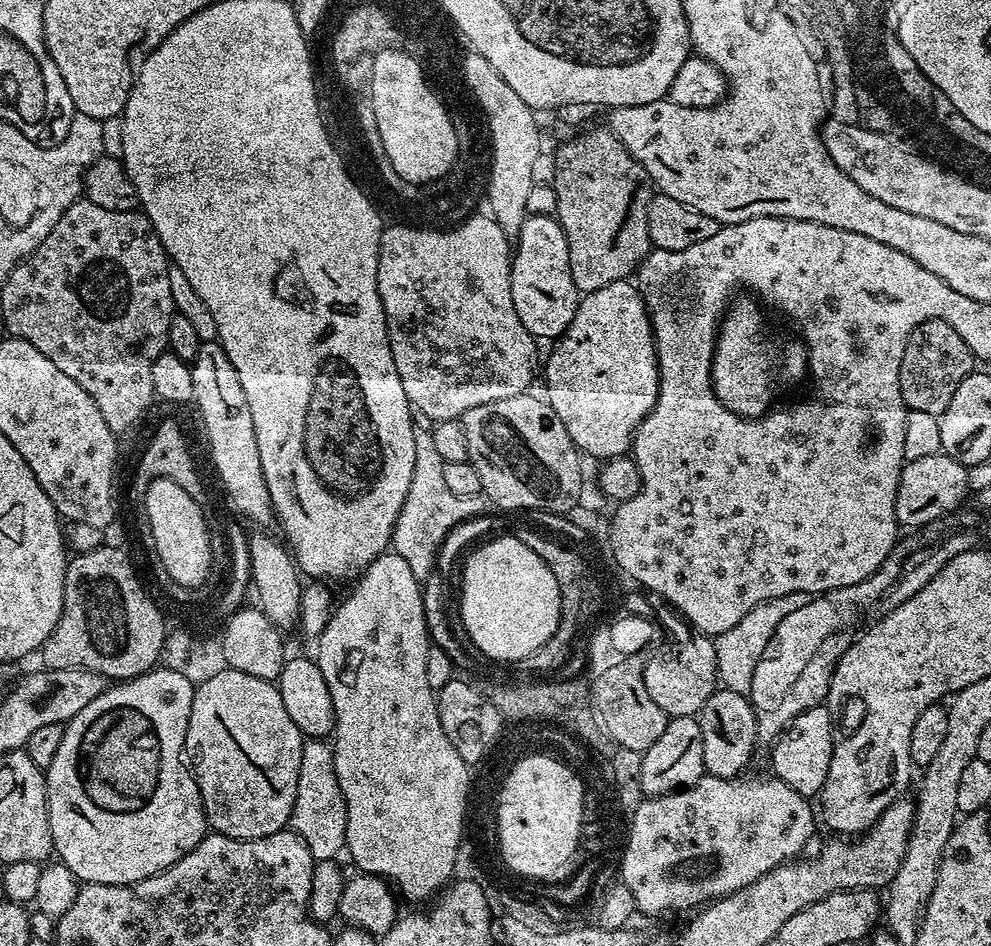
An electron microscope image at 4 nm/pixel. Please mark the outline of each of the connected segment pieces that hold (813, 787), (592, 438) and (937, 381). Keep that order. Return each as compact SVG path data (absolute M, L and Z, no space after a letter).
M827 707L811 708L798 714L798 718L794 718L794 722L790 722L790 726L771 745L771 771L782 782L786 782L790 790L798 790L798 794L809 798L819 797L824 789L826 774L830 774L833 727Z
M631 279L610 282L600 290L581 295L574 322L551 345L552 353L542 364L542 380L548 387L549 406L562 418L566 434L576 443L585 457L597 456L597 461L623 456L632 447L638 426L656 405L660 389L660 371L656 357L656 339L652 333L652 319L644 304L639 287Z
M927 320L919 324L906 342L900 367L900 393L909 412L922 410L940 416L950 406L954 390L962 386L962 378L974 371L974 357L970 346L958 328L945 320Z

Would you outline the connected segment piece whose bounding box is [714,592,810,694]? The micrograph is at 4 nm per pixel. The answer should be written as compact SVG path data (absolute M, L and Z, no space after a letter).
M795 592L779 596L773 600L762 602L742 618L742 622L730 626L721 636L715 637L716 646L716 675L719 683L735 692L748 693L750 682L754 678L754 666L758 666L758 658L762 658L762 650L770 642L774 630L778 630L778 622L786 618L786 614L794 614L794 610L804 610L810 603L809 593Z

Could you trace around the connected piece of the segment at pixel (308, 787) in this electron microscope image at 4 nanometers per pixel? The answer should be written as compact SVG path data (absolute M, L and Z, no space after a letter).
M320 738L307 739L303 746L298 794L295 795L289 827L310 846L314 860L333 860L339 851L345 849L347 821L345 798L341 786L338 785L337 772L334 770L331 745Z

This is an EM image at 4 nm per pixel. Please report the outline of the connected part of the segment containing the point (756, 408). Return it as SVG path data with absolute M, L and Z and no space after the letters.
M740 295L729 303L724 319L720 321L720 330L716 333L716 349L712 355L712 391L722 406L739 416L763 416L773 407L772 391L775 388L792 384L803 376L805 379L808 349L799 339L780 348L779 342L771 340L764 329L761 305L751 295Z

